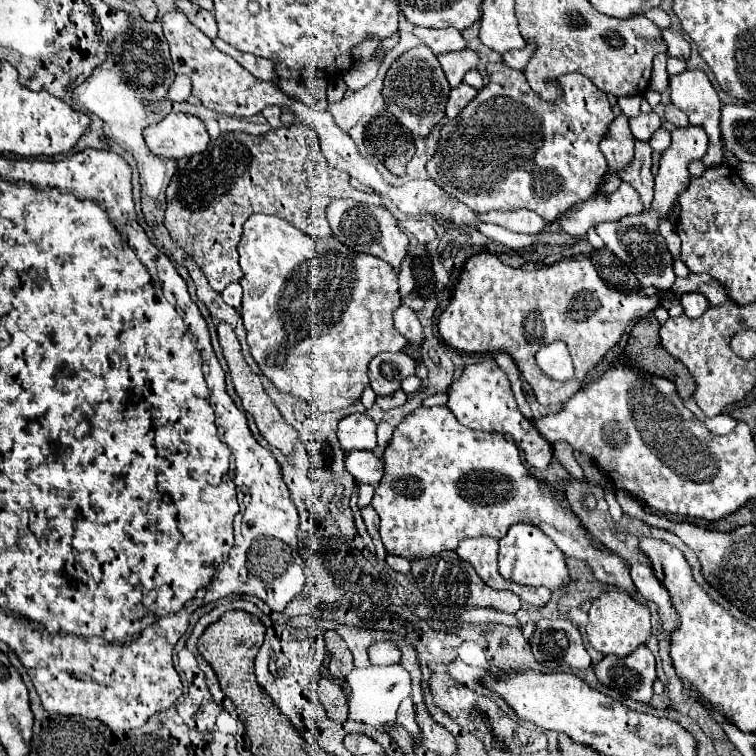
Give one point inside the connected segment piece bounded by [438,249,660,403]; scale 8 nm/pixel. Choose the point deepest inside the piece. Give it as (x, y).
(517, 310)

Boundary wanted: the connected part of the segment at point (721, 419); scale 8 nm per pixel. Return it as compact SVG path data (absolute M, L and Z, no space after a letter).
M716 415L716 417L712 417L712 419L706 419L704 423L706 423L706 427L708 427L712 433L716 433L716 435L728 435L728 433L732 433L732 431L736 429L736 425L738 425L740 421L734 419L734 417L730 417L730 415Z

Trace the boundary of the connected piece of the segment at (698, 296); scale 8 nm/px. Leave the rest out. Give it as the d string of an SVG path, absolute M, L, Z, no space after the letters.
M686 293L680 297L680 303L688 317L700 317L706 311L706 307L710 305L708 299L702 297L702 293Z

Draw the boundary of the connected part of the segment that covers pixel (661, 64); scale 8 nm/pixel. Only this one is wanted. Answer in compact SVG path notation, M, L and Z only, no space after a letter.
M660 53L654 57L654 67L652 67L652 79L650 79L650 89L656 93L664 93L668 89L668 73L666 73L666 53Z

